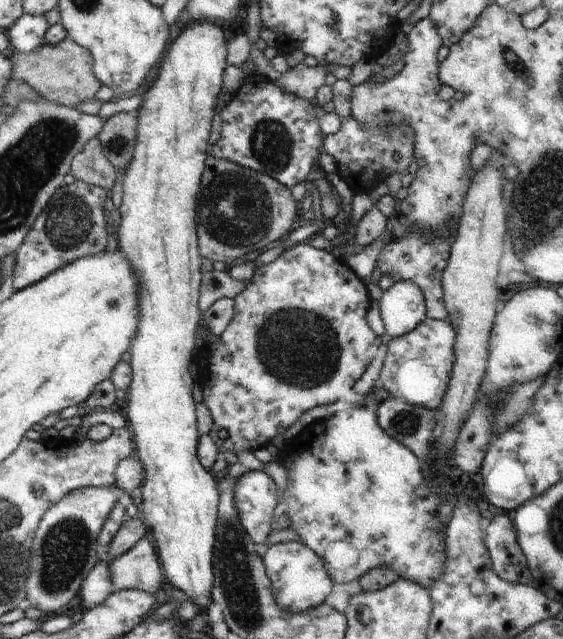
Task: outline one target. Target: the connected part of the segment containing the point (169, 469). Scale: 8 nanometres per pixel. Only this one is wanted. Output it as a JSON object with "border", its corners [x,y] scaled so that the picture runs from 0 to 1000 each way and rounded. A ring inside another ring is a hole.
{"border":[[[357,33],[352,36],[339,36],[337,39],[332,39],[327,47],[323,47],[323,52],[316,56],[316,59],[313,59],[313,63],[309,63],[309,66],[306,66],[306,69],[302,69],[302,72],[298,72],[298,77],[293,80],[293,85],[288,88],[286,91],[286,97],[281,102],[279,108],[275,110],[274,116],[268,119],[268,124],[263,127],[263,131],[258,135],[254,142],[254,163],[249,167],[249,178],[245,178],[243,188],[245,188],[245,202],[243,202],[243,216],[242,216],[242,227],[240,227],[240,235],[238,235],[238,243],[233,252],[233,257],[222,264],[224,266],[224,272],[220,272],[220,288],[217,288],[218,294],[220,294],[220,307],[217,307],[217,311],[211,318],[211,321],[208,321],[210,327],[213,329],[213,338],[217,340],[217,344],[213,344],[213,354],[210,354],[210,360],[208,360],[208,368],[210,368],[210,390],[217,394],[217,399],[224,404],[224,408],[229,408],[229,416],[236,421],[236,429],[240,433],[240,438],[245,440],[245,444],[249,444],[247,448],[247,504],[243,509],[243,518],[238,523],[236,532],[233,534],[231,543],[229,543],[229,551],[231,551],[231,571],[233,571],[233,579],[234,579],[234,596],[231,601],[231,606],[227,607],[226,620],[224,620],[224,626],[227,628],[227,671],[231,673],[231,676],[234,678],[236,682],[236,692],[238,692],[238,714],[242,717],[245,717],[247,723],[250,725],[250,729],[254,731],[256,736],[256,753],[254,757],[250,759],[245,773],[249,775],[249,778],[252,779],[252,789],[256,790],[256,800],[254,804],[256,811],[252,812],[252,817],[261,823],[263,829],[268,831],[268,834],[274,837],[274,845],[277,845],[277,851],[279,851],[279,858],[281,858],[281,869],[282,873],[286,876],[286,889],[290,894],[290,898],[295,901],[295,905],[298,906],[298,917],[311,920],[314,923],[320,923],[320,926],[327,926],[327,930],[330,930],[330,933],[334,933],[334,936],[337,936],[339,942],[345,944],[345,948],[352,950],[353,958],[350,959],[350,967],[353,966],[353,961],[357,959],[357,956],[364,956],[368,958],[369,955],[369,948],[373,948],[373,945],[377,945],[377,937],[373,937],[373,926],[377,926],[377,914],[380,914],[380,887],[378,887],[378,861],[380,861],[380,850],[384,848],[384,836],[380,836],[380,833],[384,833],[384,818],[387,817],[387,814],[384,814],[384,811],[387,811],[387,782],[389,782],[389,773],[387,773],[387,767],[384,765],[384,751],[380,751],[380,745],[377,745],[377,742],[373,742],[373,739],[369,739],[369,736],[364,736],[361,732],[361,728],[353,723],[352,714],[350,714],[350,700],[352,700],[352,689],[353,689],[353,678],[350,676],[350,657],[348,657],[348,648],[346,648],[346,629],[345,629],[345,623],[343,623],[343,601],[348,598],[346,595],[343,595],[339,592],[337,582],[336,582],[336,574],[337,570],[341,567],[341,548],[346,545],[346,540],[353,535],[353,507],[357,504],[357,490],[352,480],[352,473],[353,473],[353,452],[355,452],[355,444],[357,444],[357,433],[361,432],[361,429],[357,427],[357,416],[359,416],[359,404],[355,402],[353,393],[352,393],[352,382],[350,382],[350,362],[348,358],[348,344],[346,344],[346,327],[348,327],[348,319],[350,319],[350,308],[352,308],[352,297],[357,294],[355,290],[355,279],[359,279],[361,275],[361,268],[364,263],[364,252],[366,247],[369,246],[368,241],[368,232],[369,232],[369,221],[371,221],[371,214],[373,214],[373,207],[377,202],[377,188],[380,183],[380,178],[384,175],[382,172],[382,166],[384,166],[384,160],[385,160],[385,153],[389,152],[391,142],[394,141],[394,128],[398,128],[396,125],[396,119],[398,119],[398,111],[400,106],[403,105],[403,97],[401,97],[401,89],[403,89],[403,75],[401,75],[401,67],[405,63],[401,63],[401,59],[398,59],[398,53],[396,53],[396,47],[393,45],[391,41],[384,41],[378,34],[366,34],[366,33]]]}

